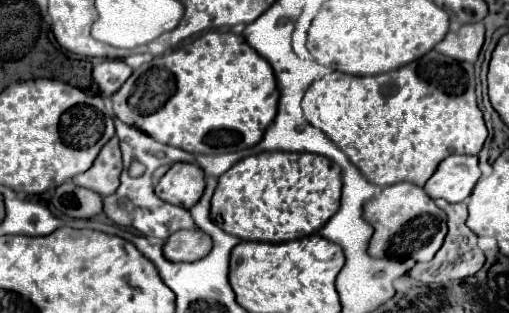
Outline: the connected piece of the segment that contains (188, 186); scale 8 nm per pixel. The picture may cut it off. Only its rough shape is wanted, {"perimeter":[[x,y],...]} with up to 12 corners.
{"perimeter":[[174,163],[156,195],[190,209],[204,193],[196,163]]}

